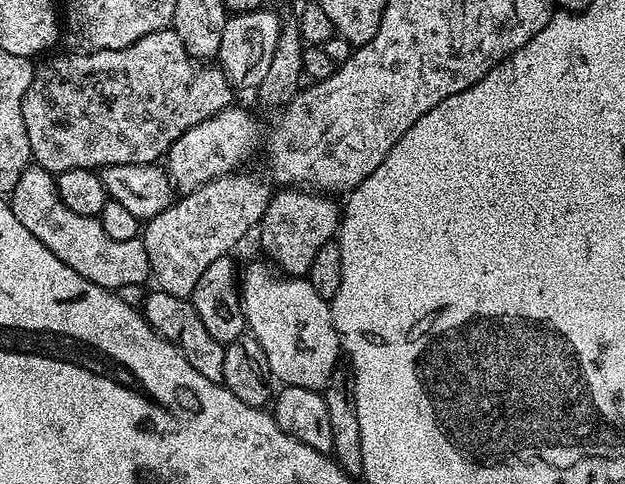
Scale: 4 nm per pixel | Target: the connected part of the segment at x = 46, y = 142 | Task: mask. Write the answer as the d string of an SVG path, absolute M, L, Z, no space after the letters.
M173 29L149 33L145 37L141 37L141 41L137 41L125 49L105 49L104 51L83 49L80 55L54 55L52 54L50 57L47 57L52 57L52 59L44 58L42 60L44 63L41 65L39 63L34 68L32 84L29 85L28 92L25 93L23 103L25 130L29 137L31 158L38 166L52 173L58 173L65 169L81 169L82 167L98 169L100 167L108 167L109 165L159 163L166 156L169 148L177 141L177 137L181 137L189 129L193 129L193 125L197 125L201 121L221 113L226 107L232 106L233 103L233 99L231 99L233 88L222 67L212 65L207 61L200 62L197 66L196 60L192 59L181 41L181 37L177 37L177 33Z

